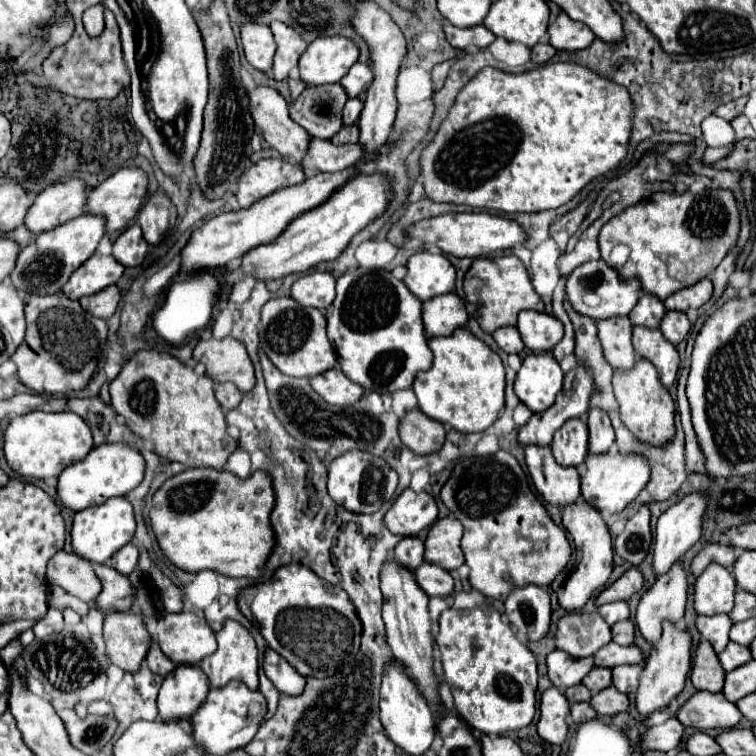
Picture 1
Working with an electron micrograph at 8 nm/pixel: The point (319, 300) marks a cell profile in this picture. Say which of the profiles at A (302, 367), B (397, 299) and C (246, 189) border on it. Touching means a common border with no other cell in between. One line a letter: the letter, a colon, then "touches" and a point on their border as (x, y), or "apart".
A: touches (306, 306)
B: touches (335, 295)
C: apart

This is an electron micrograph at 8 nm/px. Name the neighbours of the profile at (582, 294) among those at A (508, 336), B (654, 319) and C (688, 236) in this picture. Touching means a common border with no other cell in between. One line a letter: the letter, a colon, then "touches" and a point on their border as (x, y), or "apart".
A: apart
B: touches (636, 304)
C: touches (628, 280)

